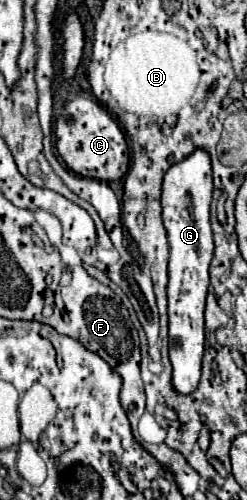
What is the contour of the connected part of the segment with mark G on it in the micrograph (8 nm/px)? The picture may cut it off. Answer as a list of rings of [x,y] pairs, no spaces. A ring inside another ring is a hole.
[[[195,150],[183,162],[173,164],[162,182],[162,220],[169,238],[169,360],[173,366],[173,390],[187,396],[197,390],[201,358],[205,351],[205,296],[209,286],[209,262],[213,258],[213,232],[209,204],[213,192],[211,160],[207,152]]]

